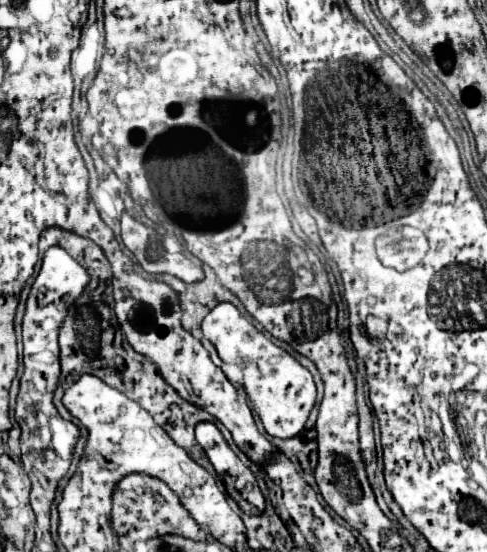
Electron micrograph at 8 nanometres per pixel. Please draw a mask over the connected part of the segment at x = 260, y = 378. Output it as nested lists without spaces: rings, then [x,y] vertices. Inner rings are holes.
[[[231,302],[217,304],[205,316],[201,330],[203,336],[213,342],[223,362],[233,362],[243,368],[243,388],[253,402],[267,434],[291,438],[301,432],[315,404],[315,382],[309,370],[303,368],[291,354],[275,346],[265,334],[261,334]]]

